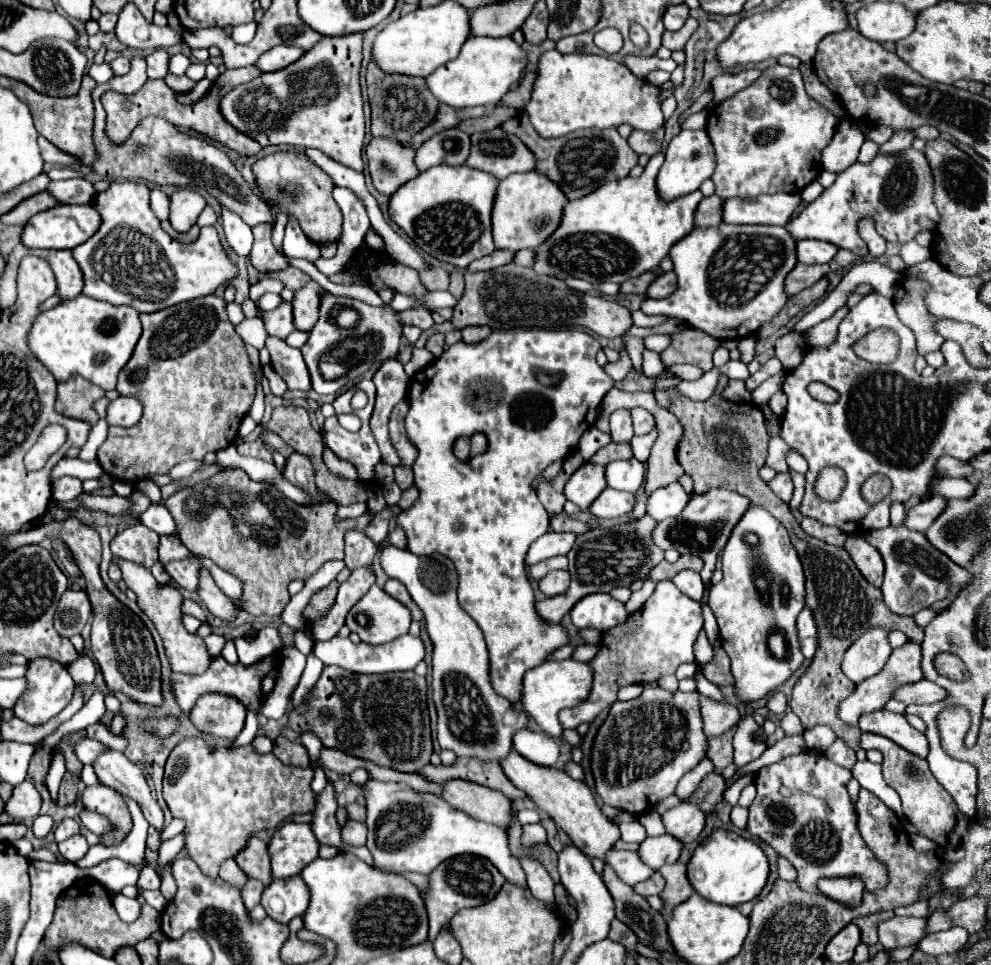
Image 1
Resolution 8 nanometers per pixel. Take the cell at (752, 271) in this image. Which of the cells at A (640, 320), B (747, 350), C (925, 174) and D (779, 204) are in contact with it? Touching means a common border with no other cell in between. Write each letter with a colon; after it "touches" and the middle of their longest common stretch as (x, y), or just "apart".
A: touches (652, 314)
B: touches (746, 335)
C: touches (790, 233)
D: touches (753, 223)

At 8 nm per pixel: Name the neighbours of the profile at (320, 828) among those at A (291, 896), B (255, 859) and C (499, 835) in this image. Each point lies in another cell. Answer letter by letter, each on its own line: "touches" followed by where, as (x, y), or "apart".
A: apart
B: apart
C: touches (371, 855)

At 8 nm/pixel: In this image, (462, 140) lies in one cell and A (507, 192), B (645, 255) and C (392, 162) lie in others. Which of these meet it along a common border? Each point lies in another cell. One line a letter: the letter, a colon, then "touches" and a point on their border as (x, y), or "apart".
A: apart
B: apart
C: touches (415, 162)

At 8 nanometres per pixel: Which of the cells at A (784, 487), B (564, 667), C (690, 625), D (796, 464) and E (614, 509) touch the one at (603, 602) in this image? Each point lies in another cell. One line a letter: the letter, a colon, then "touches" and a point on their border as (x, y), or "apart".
A: apart
B: apart
C: touches (617, 625)
D: apart
E: apart

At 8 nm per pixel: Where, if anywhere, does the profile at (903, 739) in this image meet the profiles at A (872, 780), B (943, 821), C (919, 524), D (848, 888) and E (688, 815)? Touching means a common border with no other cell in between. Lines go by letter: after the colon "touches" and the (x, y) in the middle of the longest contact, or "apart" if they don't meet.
A: apart
B: touches (895, 744)
C: apart
D: apart
E: apart

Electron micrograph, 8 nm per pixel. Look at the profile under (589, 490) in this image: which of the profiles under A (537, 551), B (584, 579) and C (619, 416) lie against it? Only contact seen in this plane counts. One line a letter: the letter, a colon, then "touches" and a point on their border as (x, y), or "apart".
A: apart
B: apart
C: apart

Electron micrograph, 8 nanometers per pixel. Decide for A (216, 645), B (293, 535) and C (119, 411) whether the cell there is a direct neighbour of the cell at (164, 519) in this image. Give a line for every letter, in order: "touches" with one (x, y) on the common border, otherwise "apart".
A: apart
B: touches (172, 517)
C: apart

